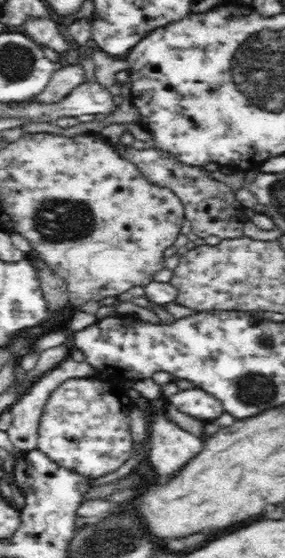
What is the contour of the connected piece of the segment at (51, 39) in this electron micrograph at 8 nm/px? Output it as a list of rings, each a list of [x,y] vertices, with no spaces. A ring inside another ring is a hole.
[[[33,18],[25,22],[21,31],[39,45],[51,48],[64,58],[70,48],[64,36],[58,31],[56,24],[50,18]]]

